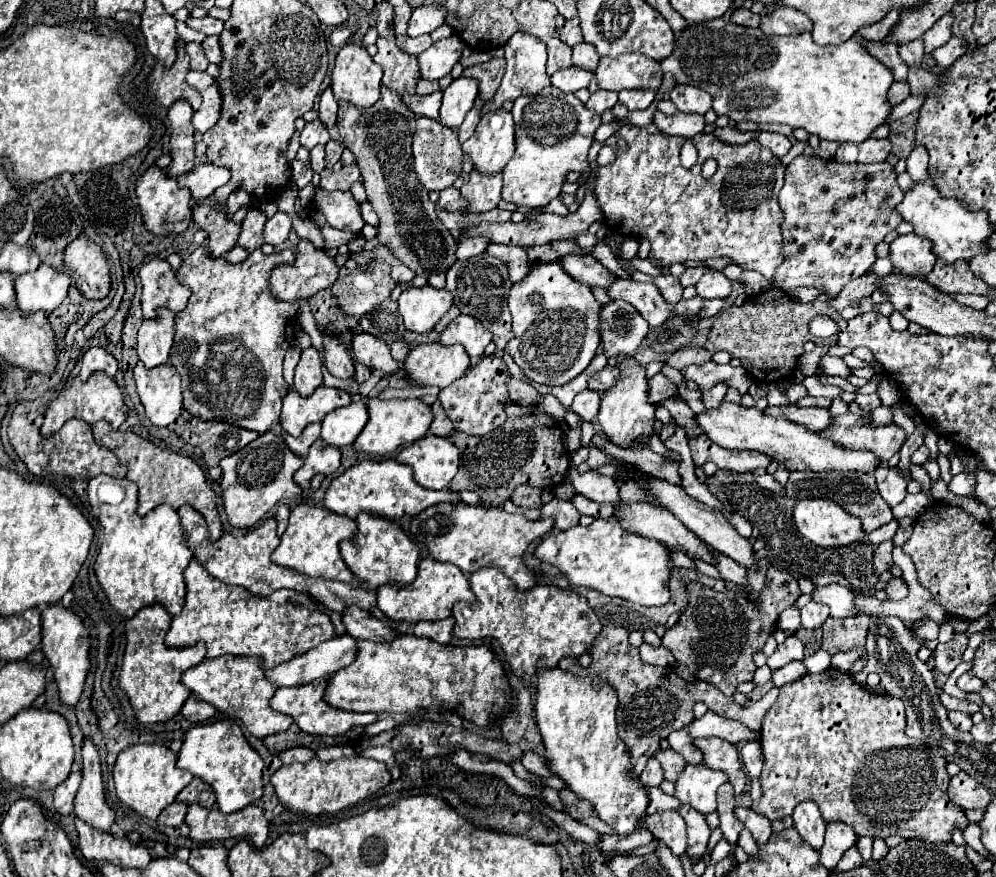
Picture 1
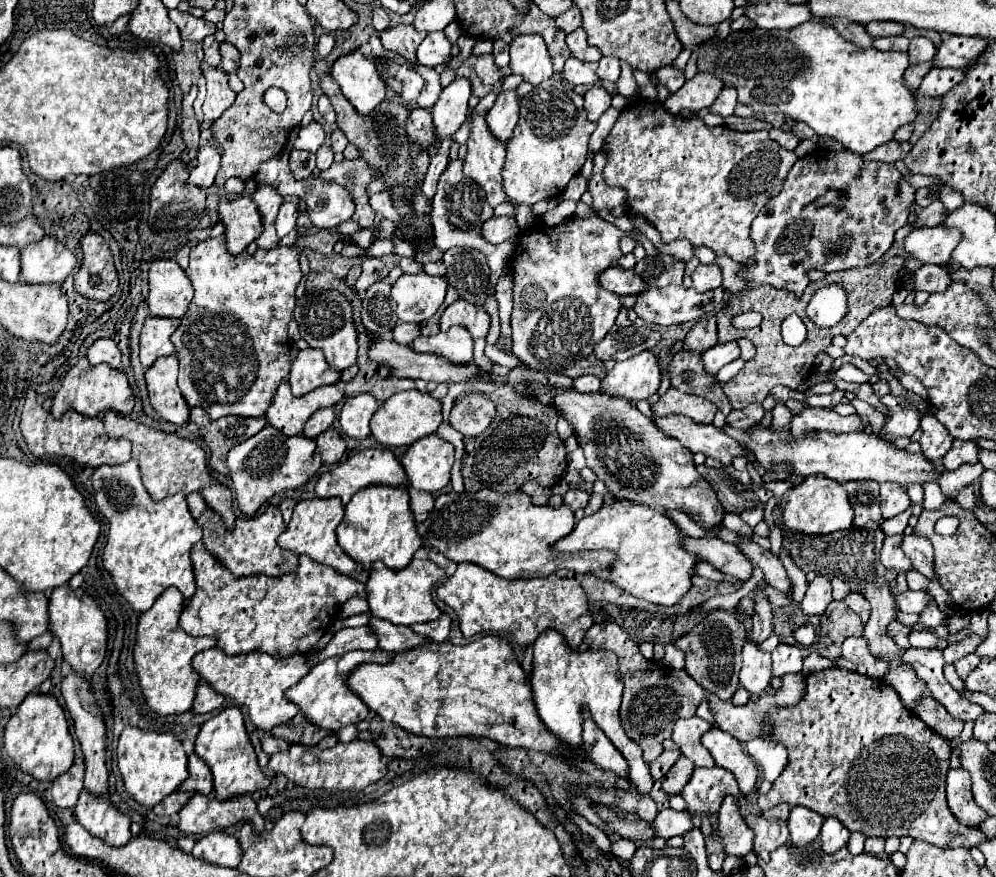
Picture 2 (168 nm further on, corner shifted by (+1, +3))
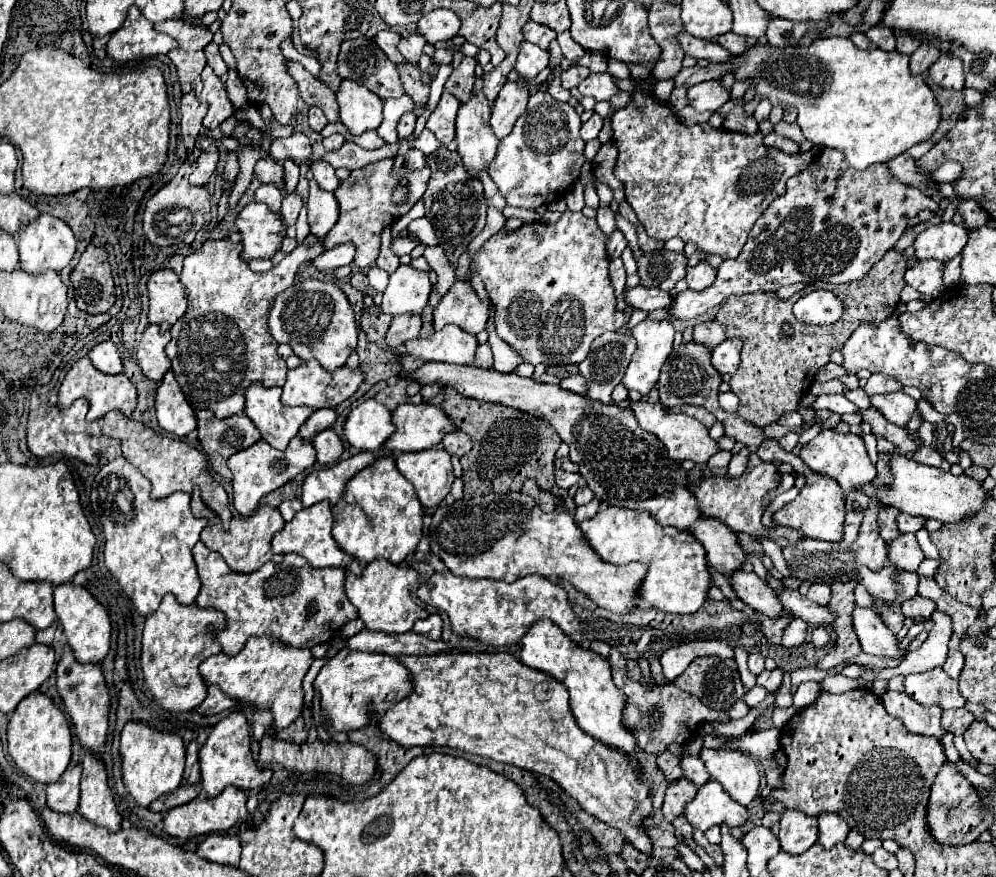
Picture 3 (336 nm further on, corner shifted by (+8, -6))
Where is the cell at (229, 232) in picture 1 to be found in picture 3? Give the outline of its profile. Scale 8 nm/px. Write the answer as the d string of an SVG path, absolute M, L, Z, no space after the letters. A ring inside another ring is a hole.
M259 202L247 204L239 212L235 226L243 236L241 258L245 260L271 258L285 238L285 224L281 222L281 216Z

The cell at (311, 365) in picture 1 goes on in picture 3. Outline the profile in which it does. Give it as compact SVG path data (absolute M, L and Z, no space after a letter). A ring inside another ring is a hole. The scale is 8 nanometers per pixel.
M317 360L301 362L295 370L287 372L287 382L283 386L281 402L285 406L313 406L313 408L335 408L343 400L347 400L363 382L361 370L349 370L347 366L341 366L335 372L327 372L319 366Z

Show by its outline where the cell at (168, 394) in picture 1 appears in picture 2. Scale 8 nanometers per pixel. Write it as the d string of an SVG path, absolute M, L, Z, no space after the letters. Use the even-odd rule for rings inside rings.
M174 355L160 357L160 361L156 361L146 371L148 395L154 411L162 419L180 427L188 423L190 407L178 389L176 377L178 377L178 361Z

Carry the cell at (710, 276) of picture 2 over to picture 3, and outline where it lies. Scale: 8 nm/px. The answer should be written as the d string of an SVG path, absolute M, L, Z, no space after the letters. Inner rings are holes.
M699 262L695 268L691 268L691 270L687 272L685 280L687 280L687 284L689 284L691 290L701 292L701 290L705 290L705 288L709 288L709 286L713 284L715 274L717 274L717 272L715 272L711 266L707 266L705 262Z

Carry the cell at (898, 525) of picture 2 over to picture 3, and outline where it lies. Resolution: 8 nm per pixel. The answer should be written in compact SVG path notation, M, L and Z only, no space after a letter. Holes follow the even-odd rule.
M899 514L897 524L899 524L899 534L913 534L919 528L923 528L925 518L913 518L911 514Z

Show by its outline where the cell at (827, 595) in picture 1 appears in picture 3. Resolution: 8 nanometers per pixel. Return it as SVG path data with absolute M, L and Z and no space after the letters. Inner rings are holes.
M857 606L853 610L853 628L855 634L859 636L863 652L887 658L901 656L895 634L883 624L883 620L871 608Z

